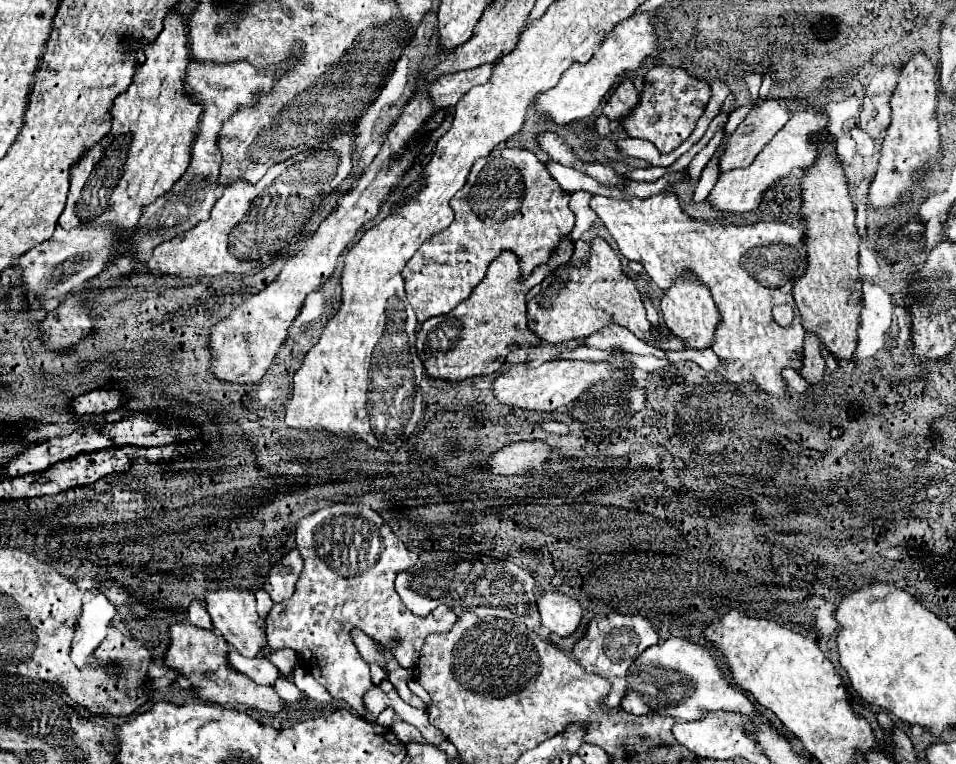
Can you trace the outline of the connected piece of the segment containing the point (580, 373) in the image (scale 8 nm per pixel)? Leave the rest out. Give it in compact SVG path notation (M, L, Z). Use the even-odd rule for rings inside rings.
M617 355L617 361L547 361L537 369L507 369L493 381L493 397L511 407L529 409L529 411L557 411L563 405L575 401L583 395L595 381L611 377L617 369L631 369L623 363L623 357Z

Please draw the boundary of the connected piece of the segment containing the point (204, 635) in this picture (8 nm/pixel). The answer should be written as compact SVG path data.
M175 623L171 627L171 645L165 655L165 665L177 669L183 677L187 677L193 683L193 693L207 701L227 707L247 705L251 709L267 713L277 713L283 709L283 701L273 687L261 687L247 675L237 673L227 665L227 643L213 631L205 631L185 623Z

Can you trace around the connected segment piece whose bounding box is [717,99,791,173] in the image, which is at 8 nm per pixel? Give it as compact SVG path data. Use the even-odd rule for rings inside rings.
M765 99L753 105L753 109L749 111L749 115L745 117L745 121L731 133L731 135L723 135L717 151L721 153L719 157L719 173L731 171L731 169L741 169L741 167L749 167L753 163L753 159L763 151L763 147L775 137L777 131L783 129L783 125L789 121L791 111L775 99Z

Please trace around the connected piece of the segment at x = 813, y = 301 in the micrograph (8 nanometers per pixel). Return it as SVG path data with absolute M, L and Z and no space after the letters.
M831 143L819 145L819 157L811 169L801 177L801 217L807 223L807 251L809 251L809 267L805 277L801 277L793 287L793 297L801 313L801 321L807 333L815 335L821 347L843 361L851 361L859 343L857 331L861 327L861 309L863 309L863 293L861 293L861 275L859 275L859 233L855 225L855 207L849 195L847 177L843 173L841 161L837 153L829 147Z

